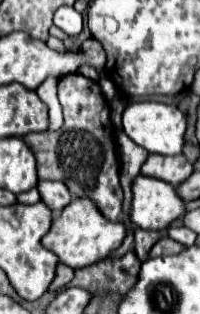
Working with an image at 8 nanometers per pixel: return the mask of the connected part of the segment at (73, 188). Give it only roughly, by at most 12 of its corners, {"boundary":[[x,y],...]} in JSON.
{"boundary":[[98,81],[58,83],[60,131],[24,137],[38,179],[118,221],[124,193]]}

